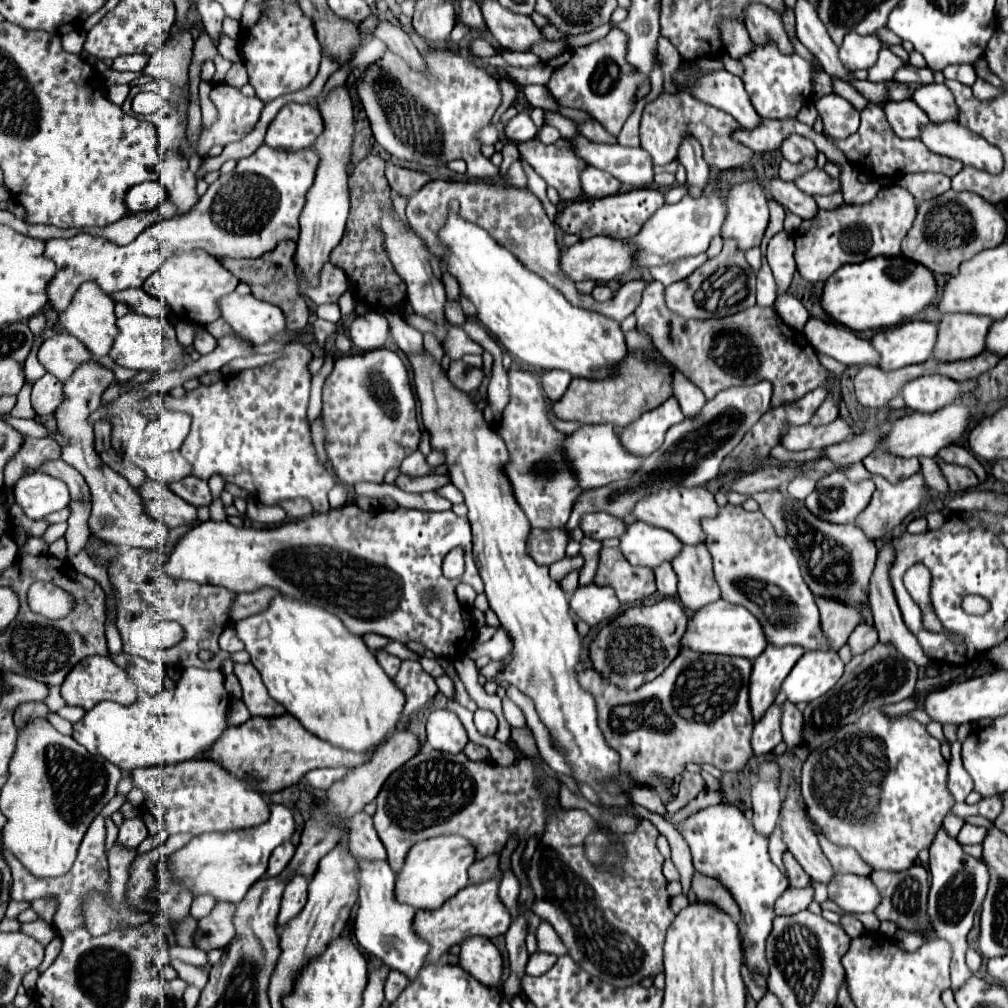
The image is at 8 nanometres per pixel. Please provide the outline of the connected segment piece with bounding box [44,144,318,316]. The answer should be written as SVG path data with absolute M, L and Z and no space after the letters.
M264 144L252 156L238 160L232 172L222 174L210 184L194 210L186 216L160 220L140 232L136 240L126 246L118 246L86 232L68 240L46 240L44 256L56 264L56 274L46 290L50 306L60 316L84 282L96 282L106 294L140 288L176 248L202 248L216 258L258 258L272 250L280 240L298 240L298 216L306 204L306 192L314 184L316 168L318 154L312 148L302 152L282 152Z

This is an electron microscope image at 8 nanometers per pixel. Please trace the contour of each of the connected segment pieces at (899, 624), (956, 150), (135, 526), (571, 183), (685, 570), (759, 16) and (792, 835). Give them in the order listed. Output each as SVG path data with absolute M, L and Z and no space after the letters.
M884 544L882 552L878 554L874 576L870 580L870 606L874 612L874 626L878 630L878 638L882 644L894 644L894 648L898 648L898 652L902 652L902 656L906 656L906 660L912 660L914 664L918 664L918 668L926 668L926 666L930 666L930 660L924 654L924 650L920 648L918 638L910 630L906 630L906 624L902 620L900 608L896 604L896 598L894 598L894 592L892 592L892 586L888 580L888 568L892 566L892 560L894 560L894 552L892 552L890 544Z
M930 122L922 130L920 140L934 154L956 158L968 166L976 166L990 174L998 174L1002 170L1000 150L988 144L982 136L970 132L968 128L962 128L958 122Z
M94 358L88 360L88 364L80 364L72 372L70 380L62 382L64 398L62 398L62 404L54 412L58 420L58 432L66 438L66 444L62 446L62 460L68 460L70 466L78 468L78 472L86 478L90 486L90 492L92 492L90 532L118 546L156 550L166 544L168 528L152 520L148 514L144 514L144 506L138 492L128 484L124 476L114 472L110 466L106 466L94 448L94 422L90 422L90 414L98 410L104 390L116 382L118 380L114 372L106 366L100 366L98 360Z
M530 140L518 144L518 150L520 156L544 178L544 182L558 190L564 202L576 200L582 194L578 174L586 168L586 162L580 160L564 140L550 146Z
M702 542L694 546L684 544L670 564L678 576L678 598L682 606L698 610L720 600L720 588L712 574L712 560Z
M750 4L750 8L746 8L744 24L746 24L746 30L754 44L776 42L780 52L784 52L784 54L794 52L784 28L782 28L780 16L772 8L766 8L762 4Z
M796 784L790 786L788 798L782 806L780 828L784 830L784 842L788 850L794 854L798 864L806 870L810 880L830 884L830 880L836 876L836 870L820 850L818 838L806 820L806 810L800 802L800 790Z

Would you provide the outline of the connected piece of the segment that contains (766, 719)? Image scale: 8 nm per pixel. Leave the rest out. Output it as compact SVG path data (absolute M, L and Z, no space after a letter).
M772 704L766 714L754 724L752 732L752 750L756 756L770 754L780 742L782 742L782 732L780 732L780 714L782 708Z

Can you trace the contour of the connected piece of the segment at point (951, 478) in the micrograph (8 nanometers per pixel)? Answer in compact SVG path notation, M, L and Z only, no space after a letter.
M934 456L934 460L940 466L946 482L950 486L950 492L962 492L966 488L974 488L974 486L980 484L978 478L976 478L976 474L970 468L958 466L958 464L948 464L940 456Z

